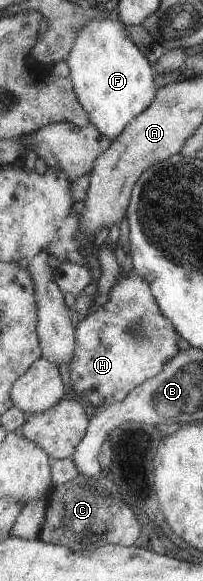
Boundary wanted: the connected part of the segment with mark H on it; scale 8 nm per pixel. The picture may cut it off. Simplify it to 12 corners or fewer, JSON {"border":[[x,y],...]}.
{"border":[[131,269],[74,329],[70,387],[123,400],[177,353]]}

